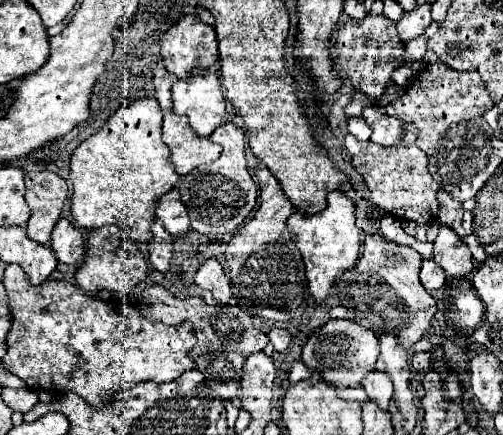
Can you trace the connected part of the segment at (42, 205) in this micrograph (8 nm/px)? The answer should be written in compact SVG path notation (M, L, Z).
M30 171L24 177L26 193L24 199L32 211L26 231L28 237L40 245L50 243L50 233L60 219L64 199L68 197L68 187L62 177L50 171Z

